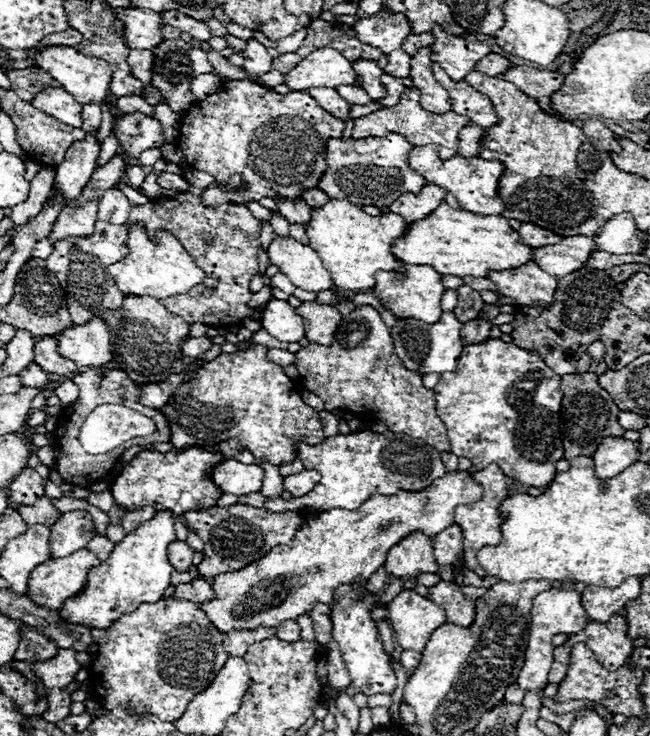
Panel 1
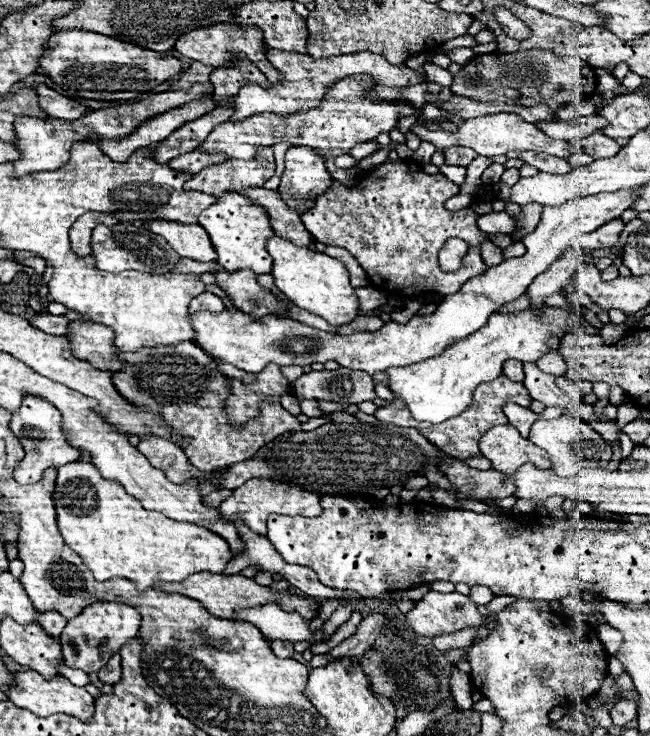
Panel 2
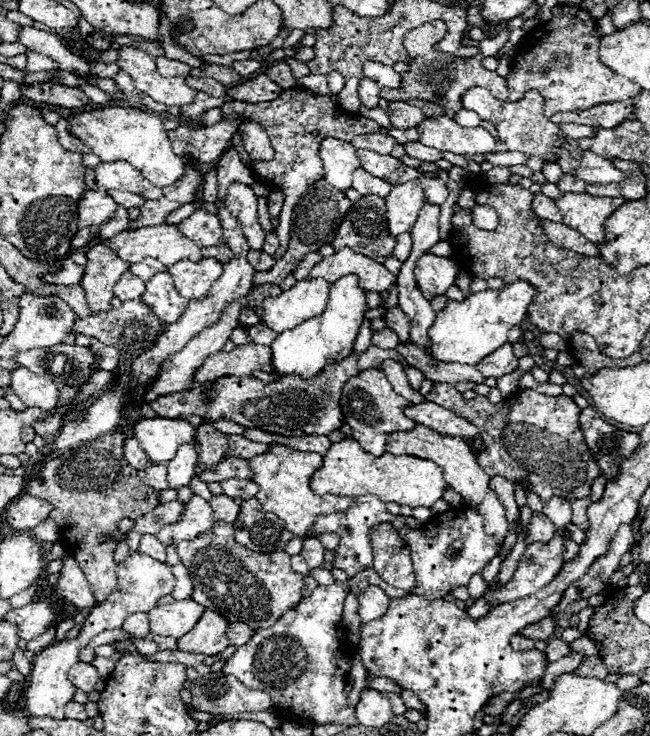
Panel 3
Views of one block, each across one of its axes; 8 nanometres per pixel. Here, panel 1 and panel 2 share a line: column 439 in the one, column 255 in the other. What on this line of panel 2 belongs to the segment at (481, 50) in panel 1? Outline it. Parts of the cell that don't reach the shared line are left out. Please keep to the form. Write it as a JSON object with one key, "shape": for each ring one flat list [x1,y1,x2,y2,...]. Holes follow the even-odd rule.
{"shape":[[228,22,228,24,214,24,212,28,196,28,196,30,188,32,188,34,182,34,176,40,174,48,186,58,198,60,198,62,202,62,206,66,214,66,214,68,230,62,234,54,244,54,246,58,250,58,266,74,266,78,270,82,278,82,280,80,280,74,266,60,266,48,264,48,262,32,256,26,238,26,234,22]]}

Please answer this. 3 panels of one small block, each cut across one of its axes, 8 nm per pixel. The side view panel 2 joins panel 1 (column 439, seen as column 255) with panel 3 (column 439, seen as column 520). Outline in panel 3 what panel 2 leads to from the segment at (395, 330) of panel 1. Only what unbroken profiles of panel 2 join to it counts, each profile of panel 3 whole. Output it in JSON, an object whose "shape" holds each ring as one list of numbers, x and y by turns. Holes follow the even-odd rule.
{"shape":[[424,254,416,264,416,284,422,290,422,294,432,300,440,294,444,294,456,280,458,268,450,258]]}

